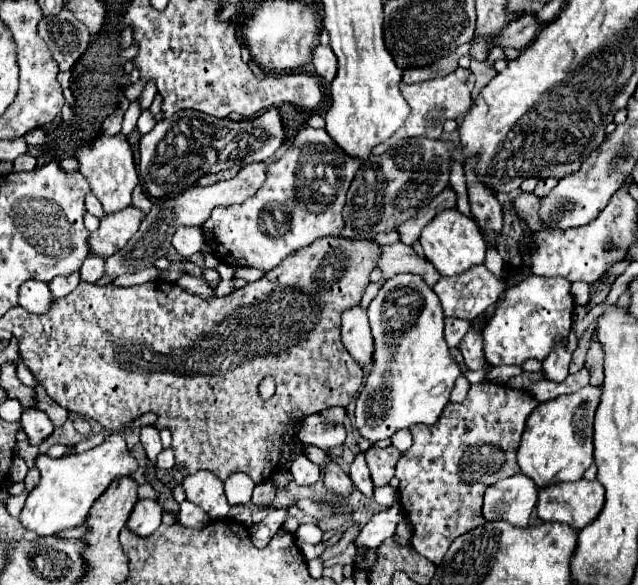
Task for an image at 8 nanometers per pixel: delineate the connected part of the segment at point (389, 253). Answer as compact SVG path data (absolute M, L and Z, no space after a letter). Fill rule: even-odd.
M393 243L393 245L385 245L381 247L379 253L379 261L377 267L383 271L383 277L379 281L379 285L383 285L387 279L391 279L397 273L417 273L425 279L425 283L435 285L435 281L441 277L435 267L431 267L431 263L427 263L427 259L419 257L413 247L403 245L403 243Z

